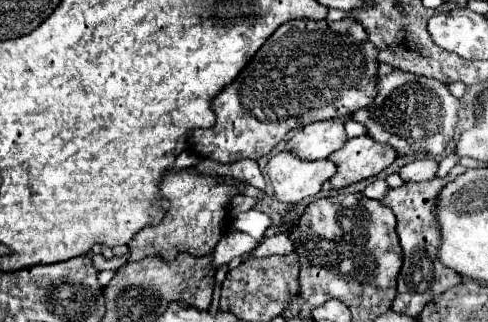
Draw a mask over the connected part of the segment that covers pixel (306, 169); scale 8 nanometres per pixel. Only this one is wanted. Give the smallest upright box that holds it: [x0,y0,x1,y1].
[263,151,335,205]

